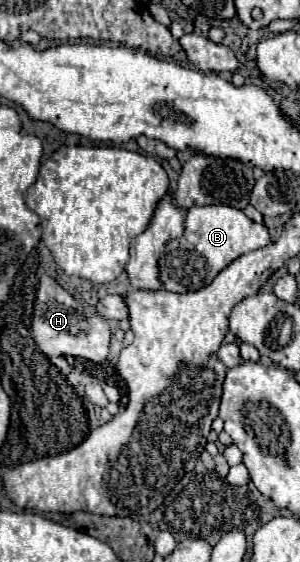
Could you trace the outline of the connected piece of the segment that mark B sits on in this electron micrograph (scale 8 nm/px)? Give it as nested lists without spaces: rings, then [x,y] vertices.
[[[193,206],[187,210],[185,216],[185,232],[181,238],[171,240],[163,252],[163,256],[159,258],[159,280],[163,284],[163,290],[169,292],[195,292],[205,288],[207,284],[213,282],[213,278],[227,268],[233,260],[237,260],[239,256],[253,252],[257,248],[263,248],[271,242],[269,232],[263,224],[253,222],[251,218],[247,218],[243,214],[243,210],[239,208],[231,208],[231,206]]]

